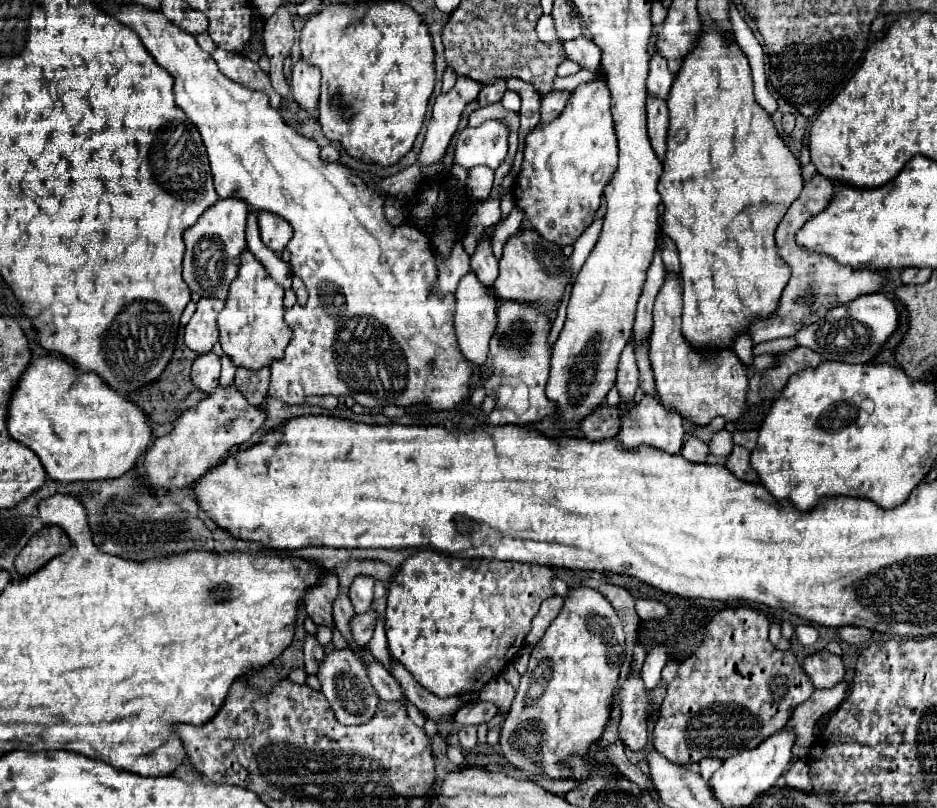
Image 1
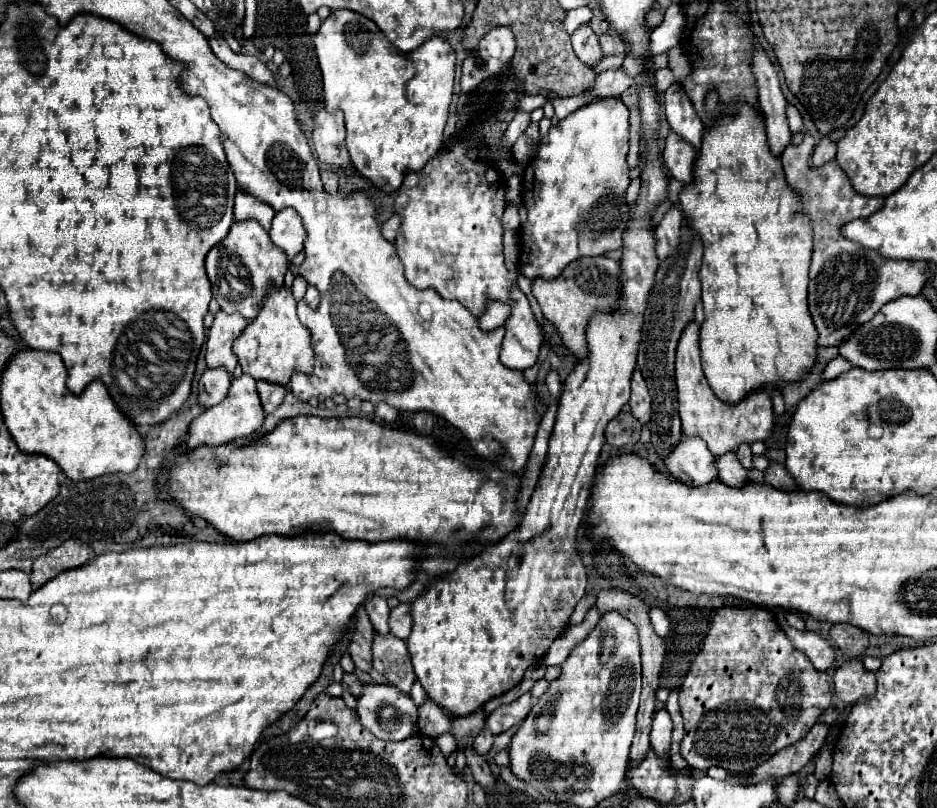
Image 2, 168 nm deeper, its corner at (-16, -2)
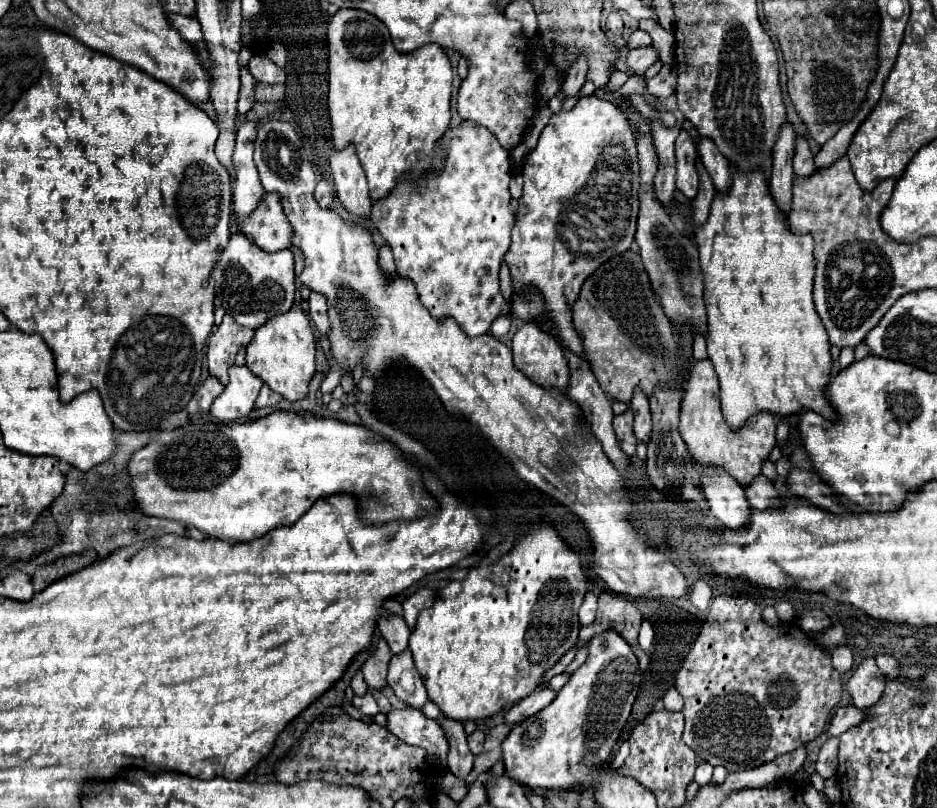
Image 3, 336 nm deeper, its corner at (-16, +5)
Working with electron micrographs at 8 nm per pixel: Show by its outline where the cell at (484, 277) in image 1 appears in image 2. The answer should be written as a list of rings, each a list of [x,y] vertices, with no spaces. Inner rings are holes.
[[[518,285],[516,289],[512,289],[512,301],[508,305],[512,313],[508,321],[504,323],[506,337],[504,337],[504,345],[500,351],[500,361],[508,369],[524,371],[532,367],[538,359],[542,333],[540,333],[538,323],[534,321],[530,303]]]

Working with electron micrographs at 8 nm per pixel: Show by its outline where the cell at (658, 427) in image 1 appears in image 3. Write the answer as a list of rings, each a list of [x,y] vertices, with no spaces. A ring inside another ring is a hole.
[[[698,464],[696,468],[702,476],[702,492],[716,520],[730,530],[746,526],[746,522],[750,522],[750,504],[744,498],[744,488],[736,486],[736,482],[732,482],[726,472],[704,468]]]

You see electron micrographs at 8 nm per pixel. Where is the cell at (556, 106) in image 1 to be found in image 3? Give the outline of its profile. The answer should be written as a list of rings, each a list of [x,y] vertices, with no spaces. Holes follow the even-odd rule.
[[[642,46],[642,48],[634,48],[628,52],[628,66],[632,72],[644,74],[654,62],[658,60],[658,52],[654,50],[654,46]]]

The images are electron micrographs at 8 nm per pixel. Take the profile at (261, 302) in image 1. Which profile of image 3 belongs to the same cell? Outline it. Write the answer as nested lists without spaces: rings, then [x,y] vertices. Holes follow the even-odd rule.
[[[298,304],[288,314],[278,314],[256,328],[256,336],[246,350],[246,366],[282,398],[296,402],[308,396],[308,384],[316,372],[316,334],[310,318]]]

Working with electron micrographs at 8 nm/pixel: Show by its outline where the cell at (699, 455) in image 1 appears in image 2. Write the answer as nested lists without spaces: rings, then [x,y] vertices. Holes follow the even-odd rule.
[[[726,453],[726,455],[716,457],[716,469],[718,469],[720,481],[724,481],[726,485],[742,485],[744,481],[748,481],[746,469],[738,463],[734,453]]]

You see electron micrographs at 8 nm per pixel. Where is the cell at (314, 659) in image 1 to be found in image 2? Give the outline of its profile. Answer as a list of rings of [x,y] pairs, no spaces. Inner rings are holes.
[[[344,671],[340,685],[342,685],[344,689],[348,689],[354,697],[356,697],[356,693],[360,691],[360,681],[358,681],[358,677],[356,677],[354,673],[346,673],[346,671]]]

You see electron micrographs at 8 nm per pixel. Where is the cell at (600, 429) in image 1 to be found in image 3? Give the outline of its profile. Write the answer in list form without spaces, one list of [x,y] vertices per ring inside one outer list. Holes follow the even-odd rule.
[[[626,410],[620,416],[614,416],[614,432],[616,432],[618,444],[620,444],[620,448],[624,450],[626,456],[634,456],[636,444],[638,444],[634,430],[632,430],[632,420],[634,420],[632,410]]]

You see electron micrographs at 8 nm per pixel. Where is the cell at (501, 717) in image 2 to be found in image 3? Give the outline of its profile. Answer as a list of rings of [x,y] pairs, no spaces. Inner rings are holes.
[[[538,688],[536,692],[532,692],[528,698],[516,702],[516,706],[512,706],[508,712],[506,712],[506,722],[512,722],[512,724],[518,724],[522,720],[526,720],[528,716],[532,714],[538,714],[544,706],[548,706],[552,702],[552,698],[556,698],[556,690],[550,690],[550,688]]]

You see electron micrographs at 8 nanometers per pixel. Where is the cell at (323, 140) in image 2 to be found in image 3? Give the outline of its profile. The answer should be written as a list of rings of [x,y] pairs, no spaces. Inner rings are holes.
[[[352,146],[344,150],[332,150],[330,170],[338,192],[338,200],[342,202],[342,206],[358,218],[370,218],[372,198],[370,198],[364,170]]]

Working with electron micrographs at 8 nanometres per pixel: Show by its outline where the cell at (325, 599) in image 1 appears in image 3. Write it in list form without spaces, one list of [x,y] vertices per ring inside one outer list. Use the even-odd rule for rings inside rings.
[[[380,640],[372,652],[372,656],[368,658],[368,662],[364,664],[364,680],[368,684],[370,690],[384,690],[386,684],[386,674],[388,674],[388,662],[392,658],[392,650],[390,646]]]

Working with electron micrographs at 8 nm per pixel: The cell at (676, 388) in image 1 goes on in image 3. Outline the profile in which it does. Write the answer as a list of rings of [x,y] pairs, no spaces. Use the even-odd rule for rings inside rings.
[[[698,360],[690,372],[690,380],[682,398],[680,434],[690,450],[690,456],[698,464],[728,472],[744,488],[748,482],[752,482],[752,478],[756,478],[756,474],[762,474],[762,464],[776,446],[776,420],[772,414],[760,412],[756,418],[752,416],[740,432],[732,432],[720,410],[720,388],[716,382],[712,382],[712,362]]]

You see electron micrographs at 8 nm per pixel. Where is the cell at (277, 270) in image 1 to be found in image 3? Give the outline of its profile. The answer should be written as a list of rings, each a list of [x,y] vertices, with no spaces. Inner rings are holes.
[[[250,120],[240,122],[236,134],[236,150],[234,150],[234,166],[236,166],[236,180],[234,180],[234,212],[240,220],[250,216],[262,194],[262,182],[256,174],[256,166],[252,162],[252,142],[256,140],[256,124]]]

